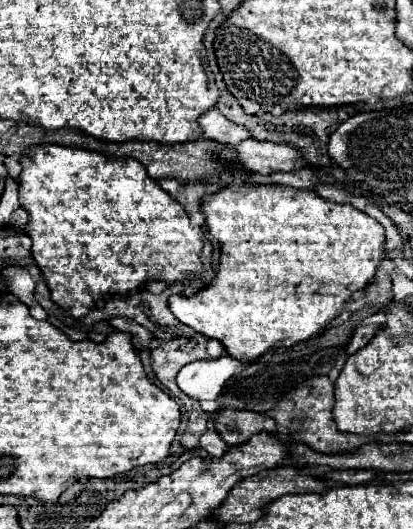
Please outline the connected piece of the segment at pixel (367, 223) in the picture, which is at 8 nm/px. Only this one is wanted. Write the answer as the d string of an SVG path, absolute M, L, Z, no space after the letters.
M246 184L224 186L222 190L218 190L214 194L206 194L200 202L200 210L206 216L208 232L222 246L220 264L218 264L216 276L212 278L212 282L206 288L202 288L194 296L170 296L168 306L172 310L172 314L178 318L178 322L190 326L192 330L196 330L198 334L202 334L206 338L220 340L224 344L224 348L228 350L228 354L232 358L242 360L242 362L252 362L254 358L260 358L268 350L290 348L296 342L304 342L304 340L316 336L318 332L322 332L324 326L338 316L340 308L352 298L352 294L358 290L364 290L370 284L380 260L384 258L384 228L382 228L382 224L378 220L374 220L372 216L356 210L350 204L336 204L336 202L328 202L328 200L320 198L316 190L298 190L298 188L280 186L280 184L272 184L272 186L264 186L264 184L260 184L260 186L246 186Z

